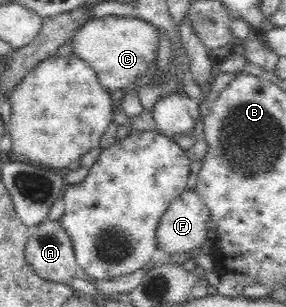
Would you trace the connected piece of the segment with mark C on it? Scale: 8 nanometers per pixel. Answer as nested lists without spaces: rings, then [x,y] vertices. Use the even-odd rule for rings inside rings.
[[[106,16],[89,19],[78,27],[72,35],[74,56],[88,64],[100,81],[100,85],[108,92],[127,88],[139,81],[142,75],[148,73],[148,67],[156,59],[159,49],[160,31],[139,18],[123,16]]]

